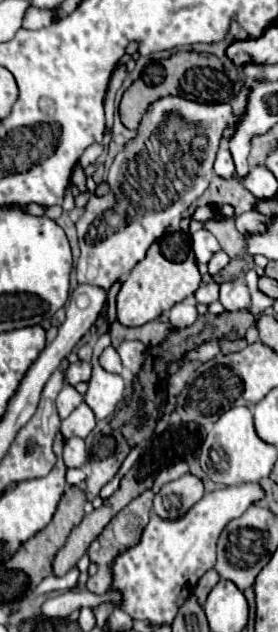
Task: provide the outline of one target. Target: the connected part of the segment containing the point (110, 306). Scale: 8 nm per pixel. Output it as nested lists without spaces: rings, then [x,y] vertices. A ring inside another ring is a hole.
[[[119,281],[117,285],[113,283],[113,287],[107,292],[107,318],[109,320],[109,331],[112,323],[116,321],[116,296],[117,293],[119,293],[119,287],[121,287],[121,281]]]

